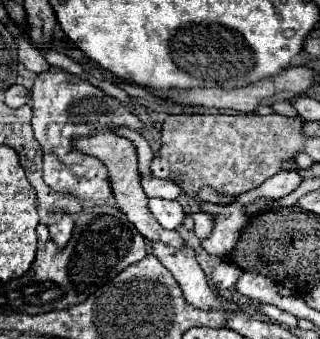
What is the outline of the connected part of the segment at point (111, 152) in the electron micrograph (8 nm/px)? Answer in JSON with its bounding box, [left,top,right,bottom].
[74,133,184,247]

